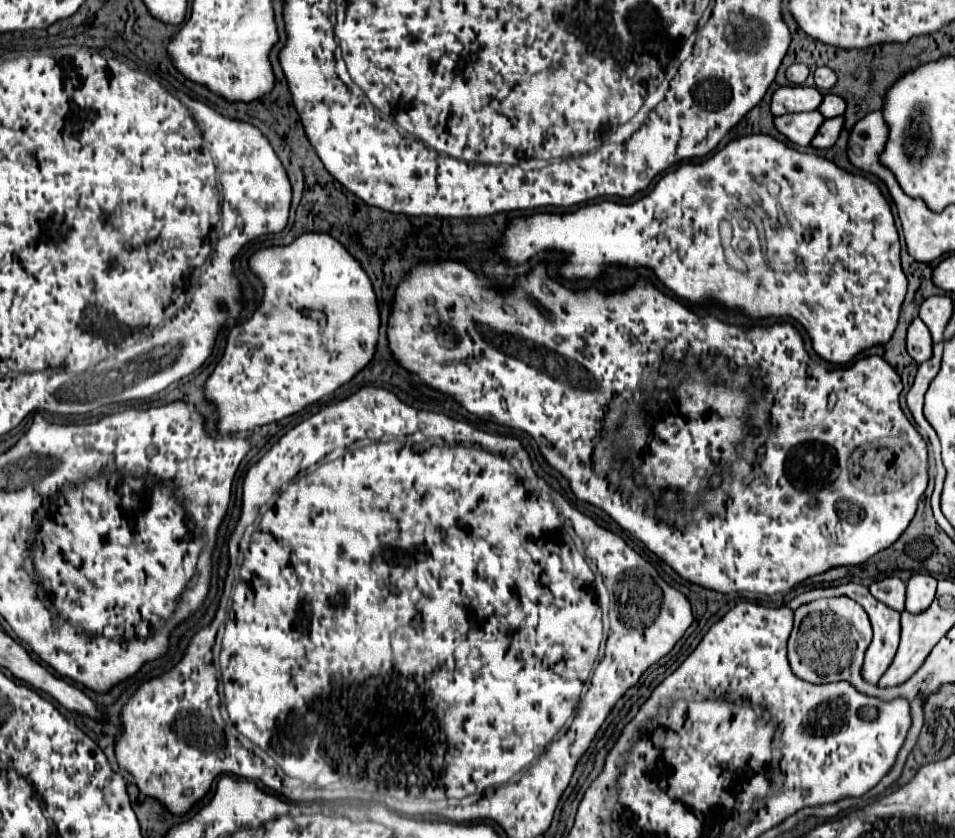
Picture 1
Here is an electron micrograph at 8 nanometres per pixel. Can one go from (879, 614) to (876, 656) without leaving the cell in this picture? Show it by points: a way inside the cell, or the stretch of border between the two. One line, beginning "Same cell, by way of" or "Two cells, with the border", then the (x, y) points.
Same cell, by way of (876, 629)

